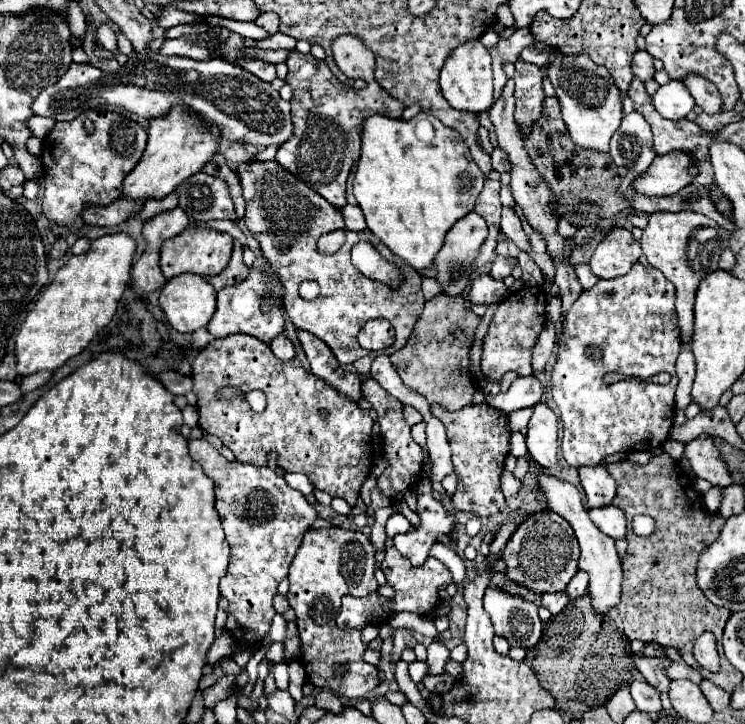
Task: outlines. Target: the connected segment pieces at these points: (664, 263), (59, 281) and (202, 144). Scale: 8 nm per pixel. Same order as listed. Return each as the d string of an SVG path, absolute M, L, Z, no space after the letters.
M651 213L647 227L643 229L641 249L647 261L657 267L667 281L677 289L677 325L681 341L693 339L693 303L701 279L717 269L717 261L723 249L729 247L729 231L719 227L713 219L701 213Z
M113 233L113 235L103 235L91 243L91 249L83 255L73 255L55 275L53 283L47 285L45 295L41 295L35 303L35 307L29 311L27 319L23 321L13 355L17 357L17 375L27 377L37 371L53 371L61 367L67 359L73 355L79 355L89 341L97 335L101 327L105 327L111 317L115 315L117 303L123 295L125 285L131 281L131 261L135 253L135 241L127 233Z
M173 107L167 119L153 119L149 123L149 141L147 147L135 165L135 169L125 177L121 197L133 201L147 201L147 199L163 199L177 185L181 185L191 175L199 173L201 167L217 153L219 135L215 131L203 131L201 123L193 117L187 107Z

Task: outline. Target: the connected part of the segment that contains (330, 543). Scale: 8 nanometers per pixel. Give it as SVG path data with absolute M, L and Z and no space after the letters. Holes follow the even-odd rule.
M323 527L309 529L303 537L301 547L289 567L289 605L295 609L297 627L301 635L303 657L301 663L307 671L309 683L325 687L347 699L363 699L377 683L377 667L363 663L361 655L365 645L361 643L361 631L339 631L335 617L341 609L343 595L365 597L377 591L379 583L373 577L375 571L375 547L369 537L361 531ZM347 663L349 669L343 677L333 673L333 667Z

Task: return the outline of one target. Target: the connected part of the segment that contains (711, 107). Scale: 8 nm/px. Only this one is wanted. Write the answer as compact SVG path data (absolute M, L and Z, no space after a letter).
M689 73L681 81L687 87L687 91L693 95L695 103L701 105L705 113L717 113L719 111L719 107L721 107L719 91L717 91L717 87L711 81L701 77L699 73L695 73L695 75Z

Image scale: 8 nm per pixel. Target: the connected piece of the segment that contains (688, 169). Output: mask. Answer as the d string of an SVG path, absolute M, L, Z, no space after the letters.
M671 151L671 155L655 157L651 167L643 175L633 179L633 189L639 195L667 197L689 185L695 175L697 167L691 163L691 159L687 159L687 155Z

